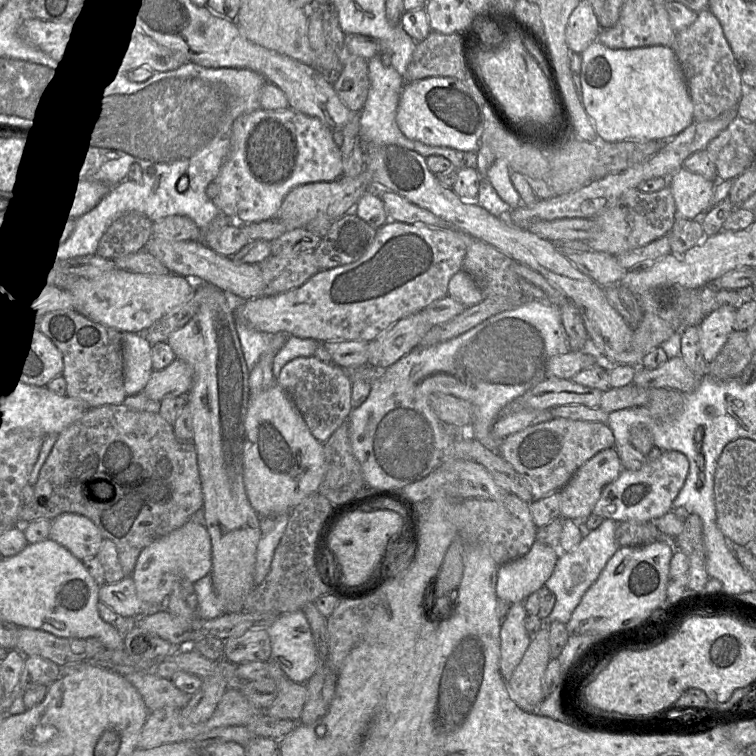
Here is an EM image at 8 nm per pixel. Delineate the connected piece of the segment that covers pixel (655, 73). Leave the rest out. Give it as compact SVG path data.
M592 42L581 54L583 107L594 129L606 142L668 141L693 122L693 102L680 63L670 47L656 45L632 49L611 49Z

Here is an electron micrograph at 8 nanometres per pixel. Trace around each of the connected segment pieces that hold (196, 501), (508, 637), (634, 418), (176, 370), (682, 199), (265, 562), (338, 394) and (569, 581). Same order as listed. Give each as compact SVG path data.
M123 403L101 405L87 409L83 416L70 424L56 438L56 441L43 464L38 479L33 485L33 498L30 503L21 506L18 525L31 521L46 519L52 521L63 513L76 513L90 519L99 529L103 539L109 539L117 547L119 562L124 577L131 576L140 552L156 539L183 526L199 509L203 508L204 497L198 467L197 451L193 442L182 442L174 434L173 425L169 424L159 413L138 411L128 408Z
M523 602L512 603L500 628L500 674L509 680L520 663L531 638L525 629L527 612Z
M624 408L609 413L608 425L615 437L615 449L618 450L626 444L630 444L630 430L635 425L644 425L650 429L650 423L654 423L650 411L639 408Z
M175 360L162 370L153 371L142 393L161 402L165 398L185 396L193 383L193 370L183 360Z
M683 166L671 175L668 187L675 201L676 217L700 219L710 209L714 181L707 180Z
M280 515L275 518L276 524L271 532L262 535L257 546L256 564L254 572L255 585L261 584L268 575L274 552L284 535L289 515Z
M316 357L296 358L288 362L275 379L293 400L302 414L310 432L325 443L335 430L347 421L353 407L352 380L342 367L325 363Z
M604 519L601 525L583 538L574 550L561 553L550 578L545 583L555 595L555 603L551 613L547 618L542 619L543 621L568 623L584 593L596 581L608 560L620 547L615 538L617 524L618 522L614 520Z

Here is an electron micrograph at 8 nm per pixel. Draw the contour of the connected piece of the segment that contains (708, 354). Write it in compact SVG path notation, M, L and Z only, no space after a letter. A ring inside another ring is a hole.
M724 306L708 314L699 324L699 341L703 358L707 363L711 362L718 355L727 341L731 332L734 331L734 321L737 308Z

